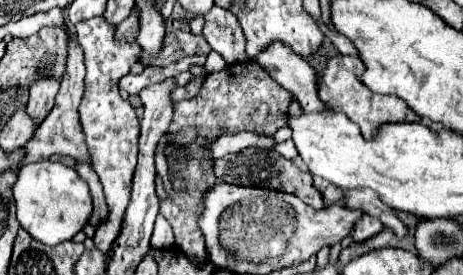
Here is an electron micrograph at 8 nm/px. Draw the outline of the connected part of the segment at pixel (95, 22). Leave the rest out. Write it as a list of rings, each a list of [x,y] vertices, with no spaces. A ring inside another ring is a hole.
[[[94,17],[82,23],[76,23],[78,43],[84,49],[84,63],[86,63],[86,87],[78,107],[80,121],[86,133],[86,145],[90,147],[94,171],[100,177],[104,187],[104,197],[110,207],[110,215],[106,223],[96,229],[94,241],[98,249],[108,257],[110,245],[116,239],[126,205],[130,201],[130,187],[132,187],[132,173],[136,167],[138,155],[138,133],[140,123],[134,107],[130,101],[124,101],[118,91],[118,79],[130,71],[130,67],[140,57],[140,47],[136,41],[124,41],[116,37],[116,25],[106,23],[102,17]]]

